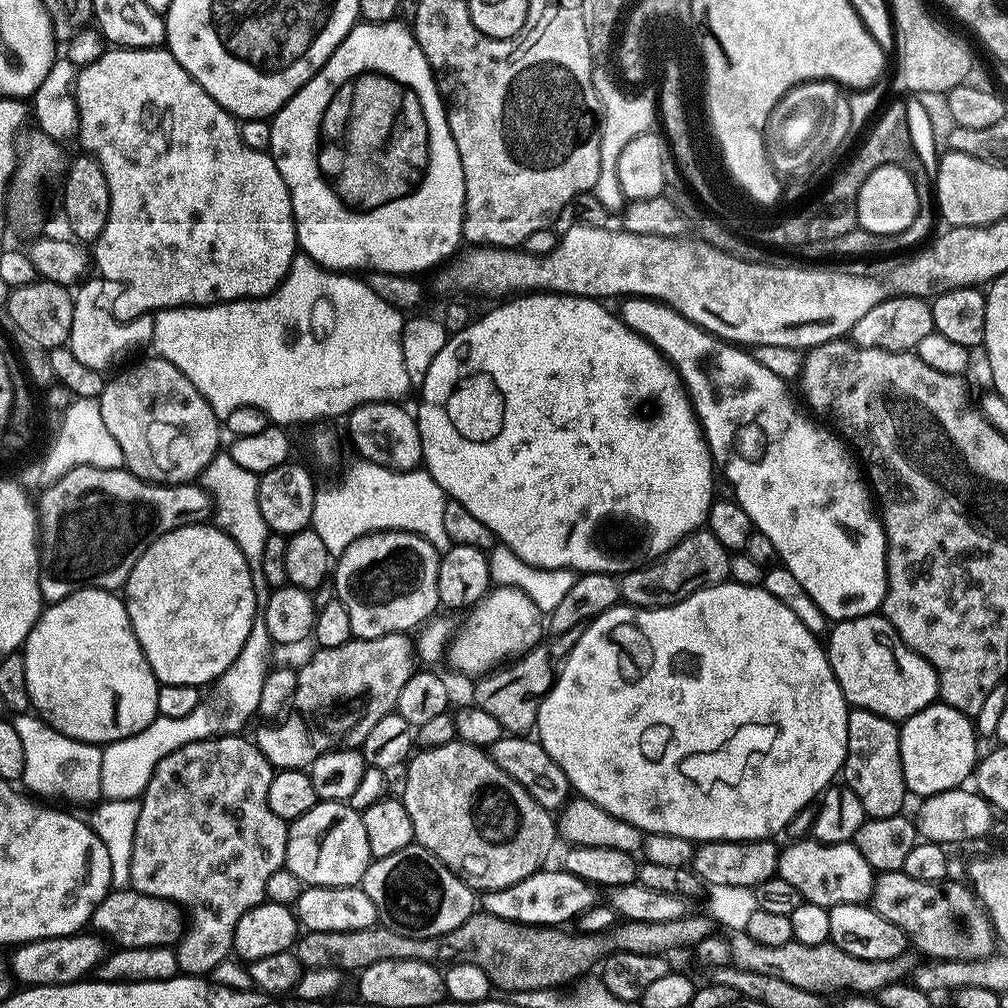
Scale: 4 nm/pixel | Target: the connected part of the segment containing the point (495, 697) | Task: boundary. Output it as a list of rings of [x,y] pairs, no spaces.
[[[579,623],[573,629],[557,633],[549,639],[549,642],[552,639],[550,646],[546,642],[536,645],[508,665],[479,677],[475,681],[476,686],[472,694],[473,703],[482,710],[486,710],[486,714],[494,714],[501,729],[512,734],[531,733],[536,726],[537,710],[540,708],[541,698],[549,691],[555,680],[554,654],[567,655],[582,638],[585,626],[586,624]]]

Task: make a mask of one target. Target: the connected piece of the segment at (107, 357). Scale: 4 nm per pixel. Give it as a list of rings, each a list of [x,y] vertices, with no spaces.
[[[100,276],[93,278],[95,279],[85,281],[75,291],[74,321],[71,322],[71,334],[66,346],[83,365],[106,372],[108,368],[122,361],[128,354],[144,346],[146,348],[151,343],[155,317],[148,313],[128,323],[116,320],[105,305],[100,306],[102,294],[108,287],[107,281]]]

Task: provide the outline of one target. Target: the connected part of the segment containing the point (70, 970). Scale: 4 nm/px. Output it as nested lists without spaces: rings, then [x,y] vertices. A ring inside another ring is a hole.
[[[81,930],[75,936],[59,936],[58,938],[42,938],[41,940],[32,940],[29,944],[18,944],[11,949],[12,960],[10,959],[10,971],[13,981],[20,986],[31,986],[37,988],[45,984],[46,986],[62,986],[63,984],[75,984],[76,981],[91,977],[96,971],[96,967],[104,960],[106,955],[106,947],[104,948],[105,941],[99,935],[93,934],[88,930]]]

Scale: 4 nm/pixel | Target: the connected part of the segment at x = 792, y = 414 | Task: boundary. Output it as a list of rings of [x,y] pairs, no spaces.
[[[634,296],[625,299],[621,304],[624,305],[618,308],[620,321],[642,338],[649,340],[660,354],[668,359],[669,365],[680,376],[680,381],[683,382],[684,389],[688,392],[692,409],[696,412],[700,428],[704,432],[708,449],[712,455],[712,463],[718,469],[719,475],[721,472],[732,483],[731,495],[742,506],[742,510],[746,510],[746,514],[750,514],[753,529],[766,534],[766,538],[770,538],[772,551],[778,557],[779,563],[788,568],[790,574],[794,574],[794,578],[798,578],[798,582],[806,589],[806,594],[810,594],[810,598],[814,598],[814,602],[818,602],[818,610],[822,610],[822,614],[832,622],[879,613],[884,607],[884,599],[888,589],[888,571],[886,570],[888,543],[884,533],[884,524],[879,518],[878,508],[874,503],[873,493],[870,491],[870,485],[853,449],[831,427],[825,426],[819,419],[809,415],[798,403],[798,400],[798,405],[796,405],[795,398],[788,393],[789,385],[785,380],[778,378],[778,374],[766,370],[766,366],[762,366],[762,362],[755,360],[751,351],[727,340],[722,340],[704,328],[697,328],[694,322],[690,322],[685,316],[678,314],[669,304],[662,304],[658,300]]]

